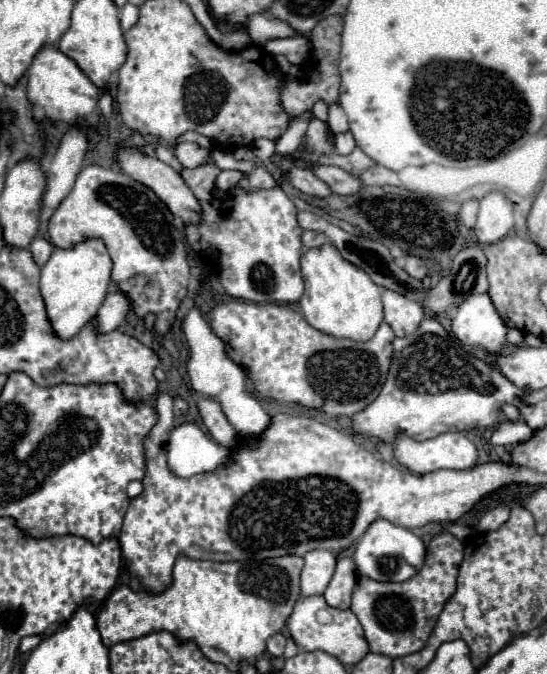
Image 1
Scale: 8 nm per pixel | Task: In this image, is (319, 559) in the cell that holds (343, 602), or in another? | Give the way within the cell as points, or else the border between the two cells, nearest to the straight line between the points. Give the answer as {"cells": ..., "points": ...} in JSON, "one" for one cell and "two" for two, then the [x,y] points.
{"cells":"two","points":[[323,595],[323,593],[326,591],[326,588],[328,587],[328,584],[330,584],[330,580],[332,580],[332,576],[334,575],[338,555]]}

